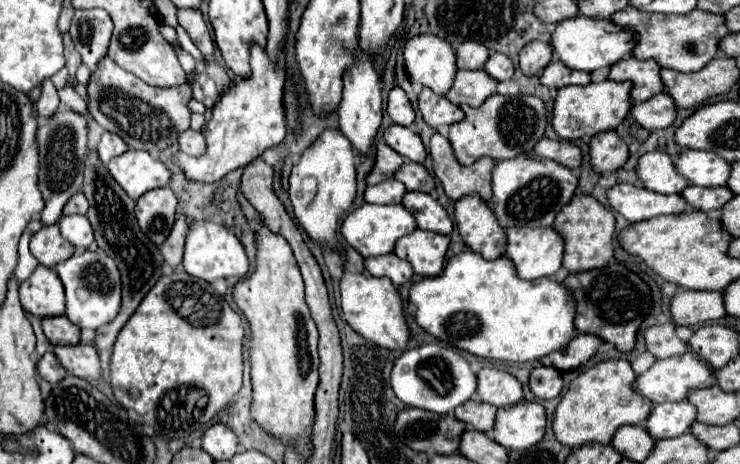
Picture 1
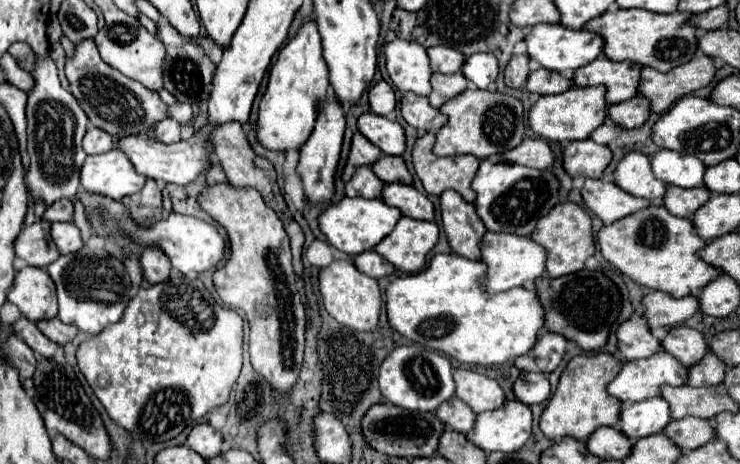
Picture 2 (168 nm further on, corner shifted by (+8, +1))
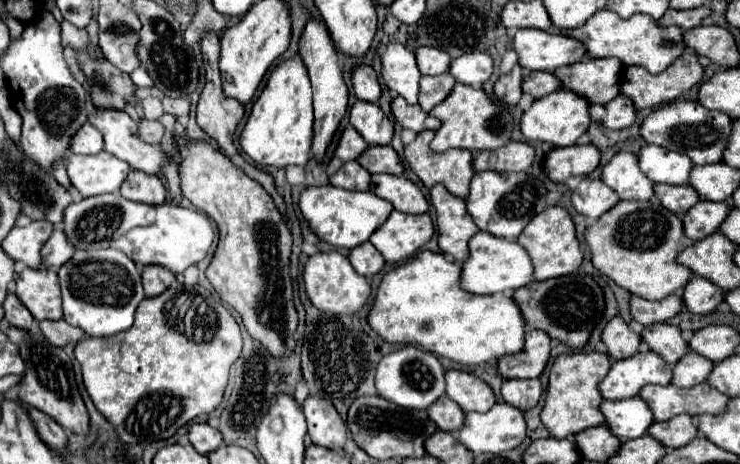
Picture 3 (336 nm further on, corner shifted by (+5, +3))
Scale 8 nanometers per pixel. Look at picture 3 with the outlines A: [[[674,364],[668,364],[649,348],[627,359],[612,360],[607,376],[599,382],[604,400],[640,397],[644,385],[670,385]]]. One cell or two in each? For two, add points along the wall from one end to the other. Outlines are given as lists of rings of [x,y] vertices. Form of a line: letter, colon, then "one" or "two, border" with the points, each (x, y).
A: one

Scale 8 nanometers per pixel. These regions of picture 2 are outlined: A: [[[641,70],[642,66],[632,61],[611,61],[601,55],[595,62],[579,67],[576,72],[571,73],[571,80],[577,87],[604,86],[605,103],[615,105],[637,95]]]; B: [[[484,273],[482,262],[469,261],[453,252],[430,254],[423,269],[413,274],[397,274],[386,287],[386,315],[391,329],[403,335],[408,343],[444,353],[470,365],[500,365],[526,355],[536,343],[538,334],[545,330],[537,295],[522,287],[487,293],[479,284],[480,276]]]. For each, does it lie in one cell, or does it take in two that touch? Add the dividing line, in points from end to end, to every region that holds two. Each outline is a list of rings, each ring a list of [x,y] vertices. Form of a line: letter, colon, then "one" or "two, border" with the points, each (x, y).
A: one
B: one

